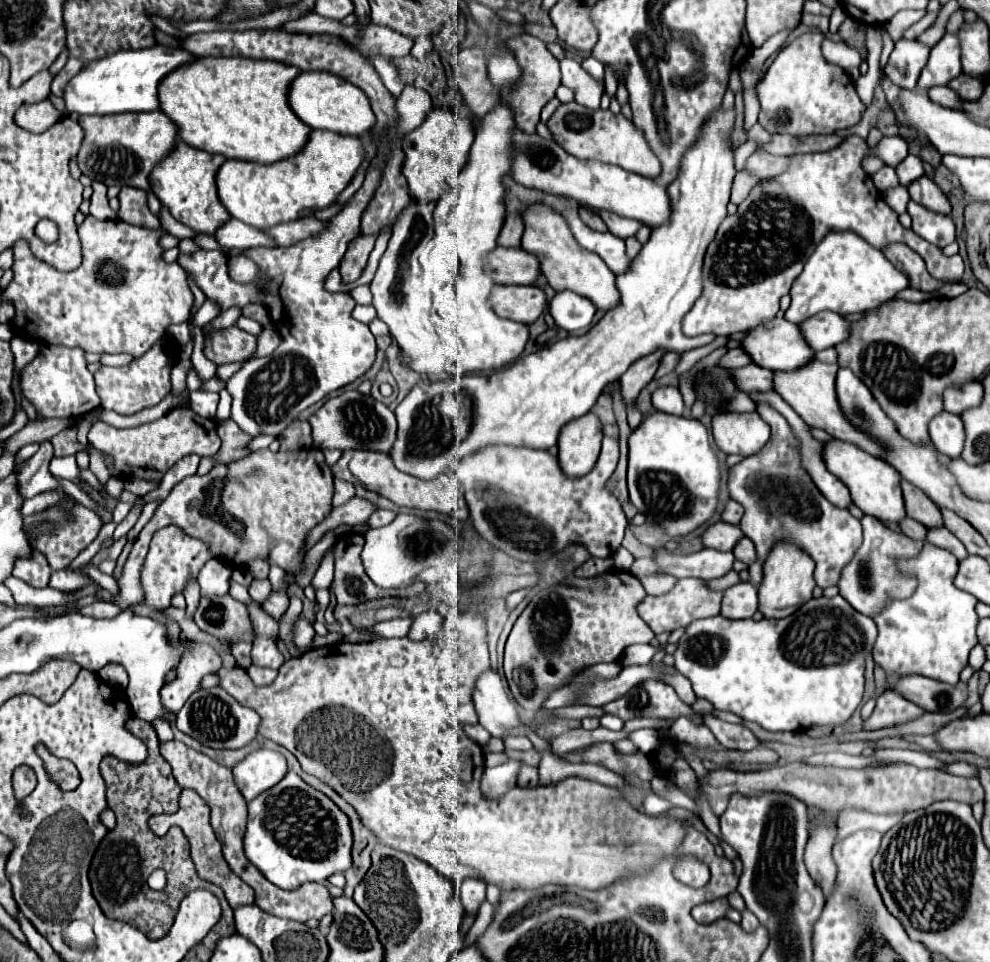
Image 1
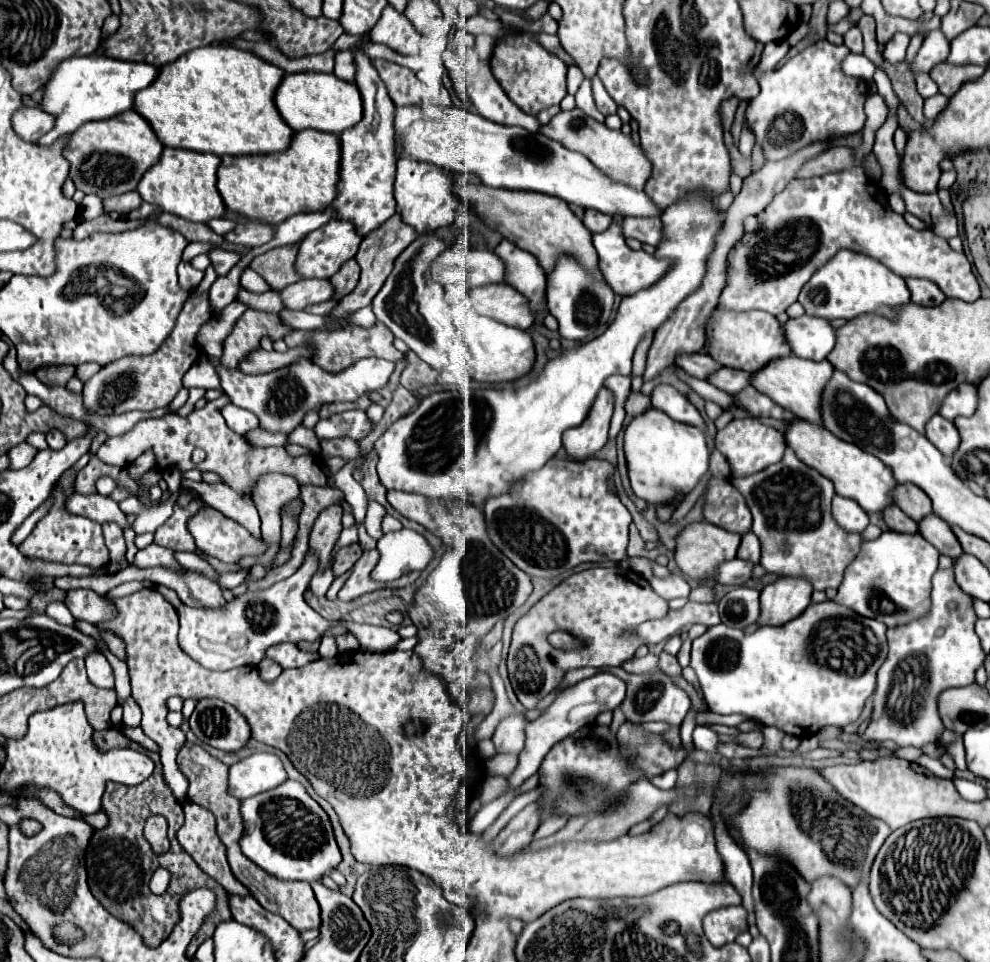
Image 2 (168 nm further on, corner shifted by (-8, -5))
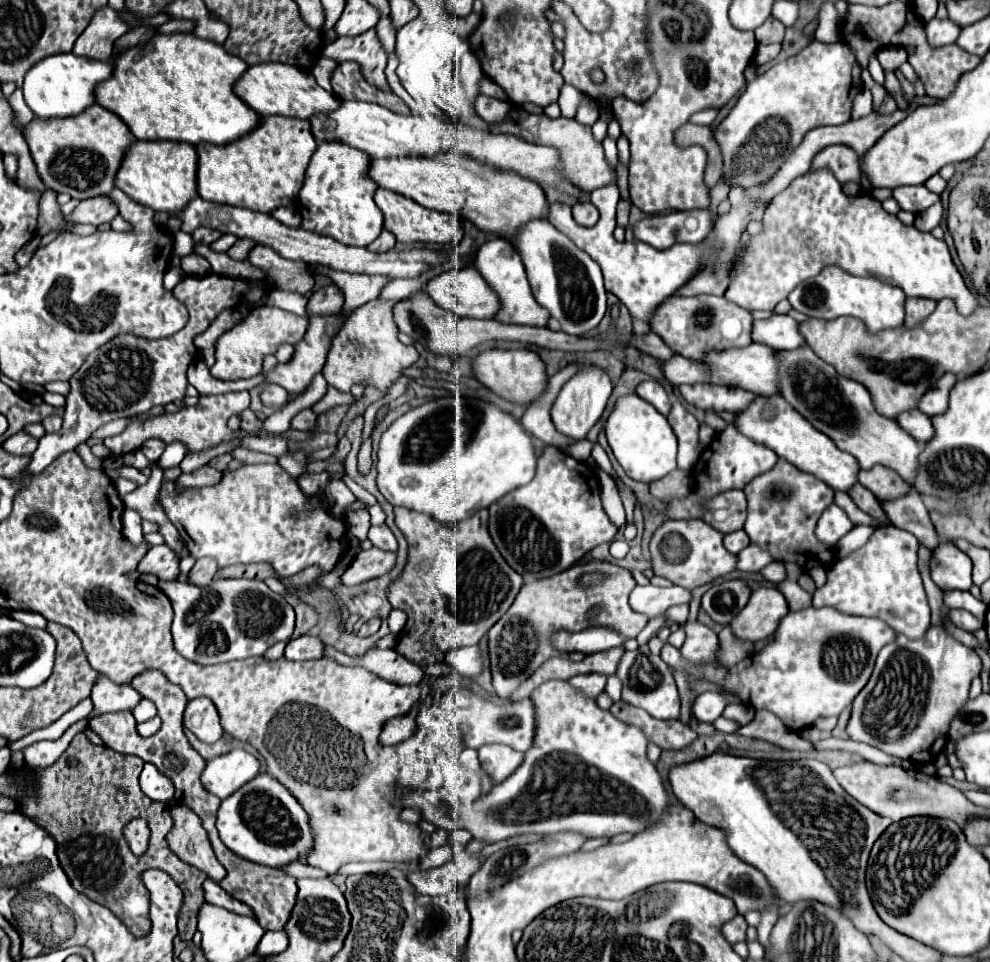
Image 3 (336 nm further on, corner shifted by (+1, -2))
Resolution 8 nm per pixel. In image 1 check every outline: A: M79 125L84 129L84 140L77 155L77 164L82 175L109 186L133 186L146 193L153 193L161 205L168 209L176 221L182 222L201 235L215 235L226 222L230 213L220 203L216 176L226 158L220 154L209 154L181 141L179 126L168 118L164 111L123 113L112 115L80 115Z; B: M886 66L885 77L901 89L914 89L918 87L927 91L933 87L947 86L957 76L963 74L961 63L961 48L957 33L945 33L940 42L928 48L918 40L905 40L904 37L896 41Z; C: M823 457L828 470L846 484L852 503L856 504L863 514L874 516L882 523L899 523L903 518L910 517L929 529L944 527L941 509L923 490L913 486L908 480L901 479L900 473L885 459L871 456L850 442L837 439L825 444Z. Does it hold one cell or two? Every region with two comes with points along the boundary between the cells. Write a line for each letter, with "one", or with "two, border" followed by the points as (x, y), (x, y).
A: two, border (180, 140), (151, 172), (149, 183), (153, 192)
B: two, border (931, 48), (917, 78), (917, 86)
C: two, border (901, 479), (900, 489), (907, 516)

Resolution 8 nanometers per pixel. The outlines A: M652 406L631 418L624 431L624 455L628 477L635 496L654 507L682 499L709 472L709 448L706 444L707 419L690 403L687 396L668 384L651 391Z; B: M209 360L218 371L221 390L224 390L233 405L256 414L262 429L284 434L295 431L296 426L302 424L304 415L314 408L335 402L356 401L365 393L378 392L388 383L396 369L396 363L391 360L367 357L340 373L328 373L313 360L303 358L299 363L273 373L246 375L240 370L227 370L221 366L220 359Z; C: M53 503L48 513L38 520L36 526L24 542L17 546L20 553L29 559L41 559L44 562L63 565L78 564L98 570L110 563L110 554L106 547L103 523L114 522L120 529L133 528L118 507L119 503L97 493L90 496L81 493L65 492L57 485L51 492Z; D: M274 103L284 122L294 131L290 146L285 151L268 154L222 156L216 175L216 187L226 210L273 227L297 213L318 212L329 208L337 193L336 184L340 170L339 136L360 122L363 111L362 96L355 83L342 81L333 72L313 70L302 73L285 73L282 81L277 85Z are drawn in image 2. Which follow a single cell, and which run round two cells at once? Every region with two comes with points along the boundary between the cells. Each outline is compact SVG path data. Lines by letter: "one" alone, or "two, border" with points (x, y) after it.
A: two, border (651, 407), (658, 408), (675, 420), (692, 424), (706, 435)
B: one
C: two, border (70, 493), (64, 505), (70, 512), (87, 516), (102, 524)
D: two, border (294, 131), (317, 129), (339, 135)

